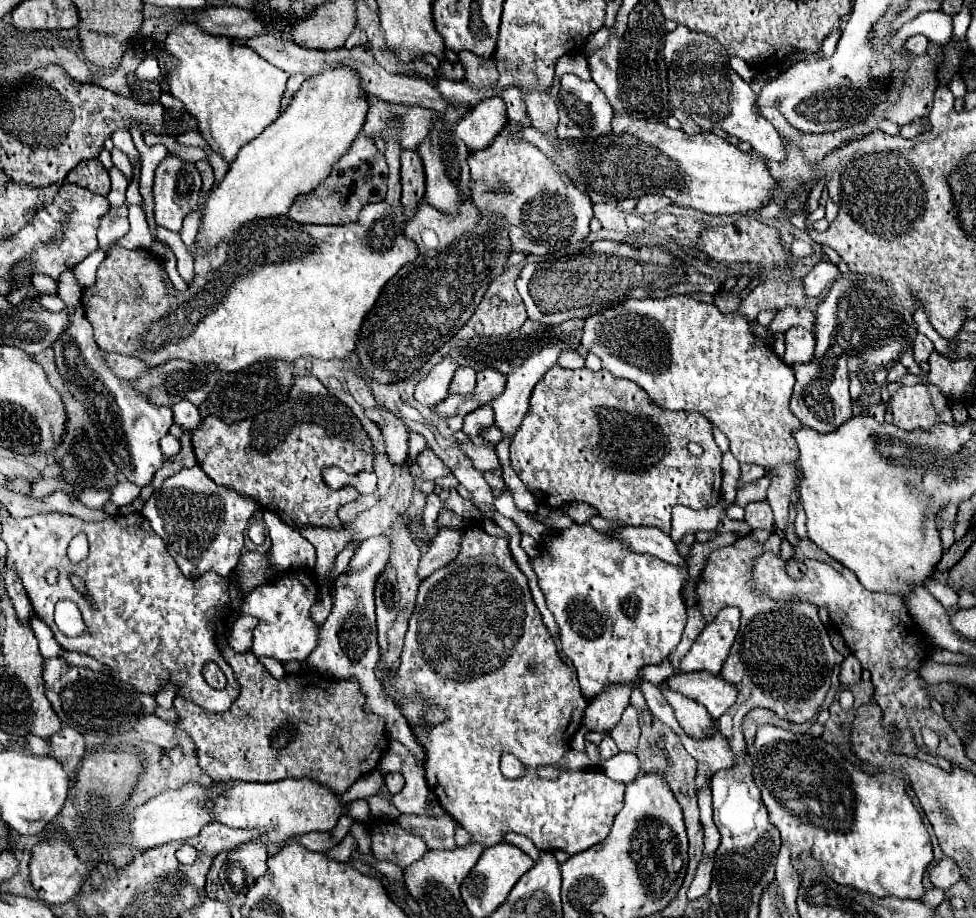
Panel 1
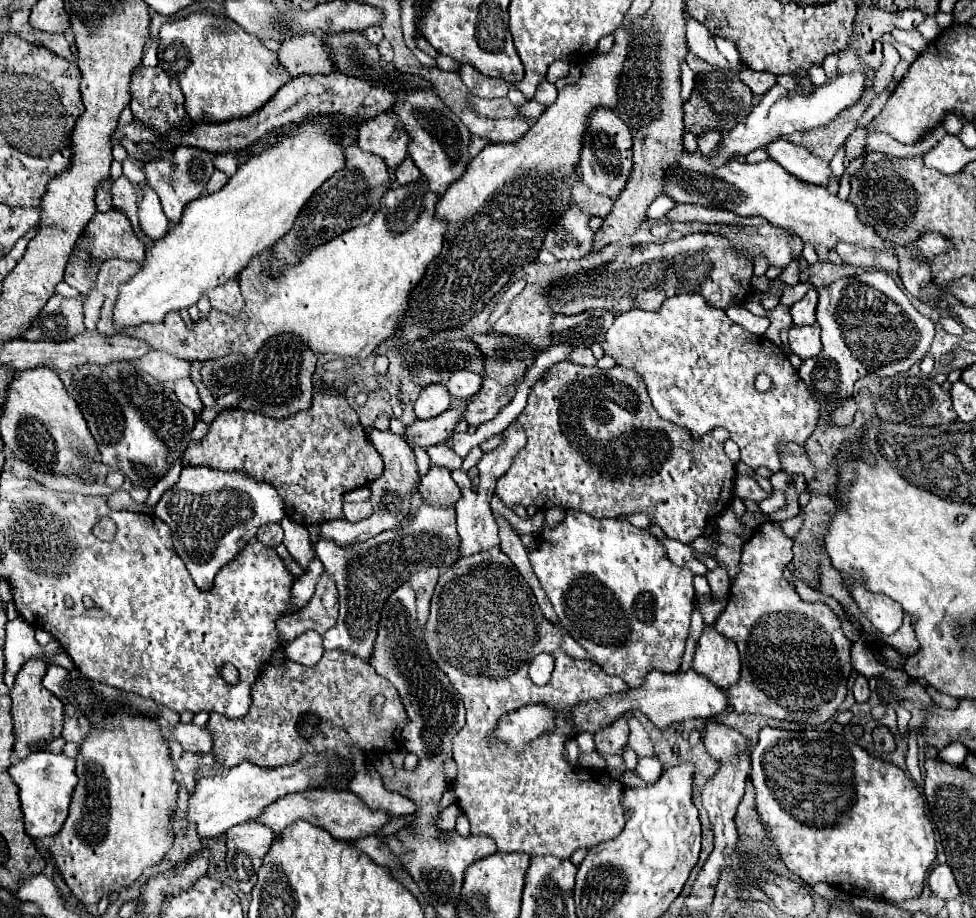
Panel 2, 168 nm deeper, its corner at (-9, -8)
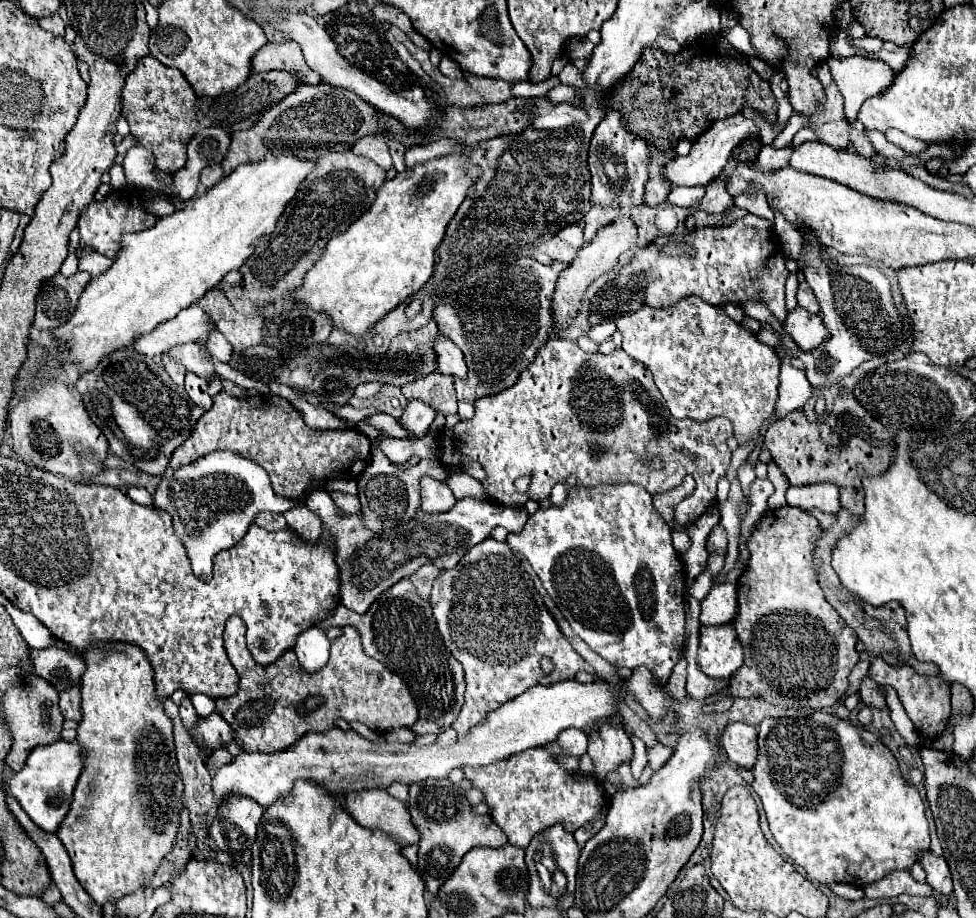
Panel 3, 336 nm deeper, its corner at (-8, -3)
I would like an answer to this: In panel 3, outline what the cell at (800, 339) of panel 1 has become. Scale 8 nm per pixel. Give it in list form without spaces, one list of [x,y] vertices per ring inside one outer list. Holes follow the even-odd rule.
[[[796,307],[788,313],[784,329],[800,345],[802,351],[812,351],[830,337],[830,333],[824,327],[822,317],[810,315],[802,307]]]

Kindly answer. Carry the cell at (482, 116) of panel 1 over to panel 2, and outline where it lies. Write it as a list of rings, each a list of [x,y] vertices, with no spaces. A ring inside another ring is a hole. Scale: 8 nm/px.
[[[529,100],[527,104],[523,104],[523,106],[519,106],[517,108],[519,110],[519,114],[521,116],[525,116],[525,120],[537,120],[541,114],[543,114],[543,106],[541,104],[537,104],[535,100]]]

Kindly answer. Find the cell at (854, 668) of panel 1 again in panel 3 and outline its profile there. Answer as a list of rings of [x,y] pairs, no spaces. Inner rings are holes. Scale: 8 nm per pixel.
[[[866,677],[866,679],[862,681],[862,687],[860,687],[860,699],[862,699],[866,705],[878,707],[878,709],[888,709],[884,689],[882,689],[878,683],[874,683],[870,677]]]

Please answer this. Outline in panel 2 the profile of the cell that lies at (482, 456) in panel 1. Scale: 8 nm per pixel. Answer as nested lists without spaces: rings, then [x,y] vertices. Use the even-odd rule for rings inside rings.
[[[435,444],[431,448],[427,448],[427,454],[431,456],[431,464],[435,466],[445,466],[449,470],[457,470],[461,464],[461,458],[449,450],[445,444]]]

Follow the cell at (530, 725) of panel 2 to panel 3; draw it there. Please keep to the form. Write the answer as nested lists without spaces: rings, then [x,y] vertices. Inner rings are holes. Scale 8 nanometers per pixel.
[[[636,667],[634,675],[616,687],[608,681],[594,681],[582,685],[578,681],[560,681],[552,685],[534,685],[516,699],[500,705],[496,711],[490,711],[488,717],[474,725],[468,735],[454,741],[448,747],[434,745],[416,745],[416,743],[388,743],[388,741],[368,741],[356,731],[342,731],[332,727],[326,733],[306,733],[294,747],[288,747],[282,753],[240,753],[234,761],[220,767],[214,775],[212,789],[214,797],[220,803],[226,795],[248,795],[262,807],[276,803],[278,797],[288,795],[296,779],[312,779],[330,793],[350,793],[364,789],[386,789],[392,783],[414,785],[424,779],[444,779],[456,767],[466,765],[490,765],[502,761],[514,753],[542,747],[556,741],[558,733],[568,727],[584,729],[586,723],[604,719],[618,711],[618,701],[622,691],[634,695],[640,705],[650,713],[654,721],[662,719],[672,705],[672,697],[664,691],[664,685],[654,679],[646,667]]]

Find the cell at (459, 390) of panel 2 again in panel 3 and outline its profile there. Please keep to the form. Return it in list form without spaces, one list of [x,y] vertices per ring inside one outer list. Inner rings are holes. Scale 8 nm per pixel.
[[[438,333],[434,339],[434,353],[436,353],[436,367],[438,371],[446,373],[446,375],[458,375],[458,377],[466,377],[466,361],[462,351],[454,345],[454,341],[450,341],[446,335]]]

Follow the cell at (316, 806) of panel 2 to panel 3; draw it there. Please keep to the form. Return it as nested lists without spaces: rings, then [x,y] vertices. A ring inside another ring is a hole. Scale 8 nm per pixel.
[[[386,789],[348,793],[344,807],[362,827],[382,829],[392,835],[402,847],[420,841],[420,833],[412,825],[406,805],[388,795]]]

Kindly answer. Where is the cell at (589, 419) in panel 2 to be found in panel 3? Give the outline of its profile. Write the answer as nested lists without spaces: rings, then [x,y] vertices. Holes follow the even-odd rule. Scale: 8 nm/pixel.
[[[550,337],[550,341],[544,343],[544,347],[538,351],[538,355],[536,355],[536,359],[530,363],[530,367],[526,367],[526,371],[522,371],[522,375],[520,375],[520,379],[518,379],[518,383],[516,383],[514,387],[508,387],[508,391],[500,391],[498,395],[486,395],[484,399],[478,399],[478,401],[474,403],[474,417],[472,417],[472,419],[458,421],[454,427],[450,427],[450,429],[444,427],[444,429],[442,429],[442,437],[440,437],[440,463],[442,463],[448,471],[466,471],[466,467],[468,467],[472,461],[478,461],[478,463],[482,465],[484,473],[486,473],[486,479],[482,481],[482,487],[484,487],[486,495],[488,495],[492,501],[496,501],[496,503],[500,503],[500,505],[504,505],[504,507],[522,507],[528,499],[540,501],[540,499],[544,499],[544,497],[550,495],[550,491],[552,491],[552,487],[554,487],[556,483],[566,481],[570,475],[576,475],[576,479],[578,479],[576,487],[594,487],[594,485],[598,485],[598,483],[628,483],[628,481],[630,481],[630,483],[642,485],[642,487],[644,487],[648,493],[652,493],[652,495],[654,495],[654,493],[670,491],[670,489],[678,487],[686,475],[692,475],[694,481],[696,481],[696,489],[692,491],[692,495],[684,497],[684,499],[674,507],[674,519],[676,519],[676,523],[682,525],[682,527],[686,527],[686,525],[694,523],[702,513],[706,513],[708,507],[710,507],[710,503],[716,499],[716,483],[718,483],[718,479],[720,479],[722,475],[726,475],[726,469],[728,469],[728,465],[730,465],[730,449],[726,447],[726,437],[732,435],[732,423],[730,423],[730,419],[726,419],[726,417],[710,419],[710,421],[706,421],[706,423],[694,423],[692,419],[682,419],[682,421],[680,421],[680,419],[670,417],[670,411],[666,411],[666,405],[664,405],[662,401],[664,401],[664,399],[662,399],[662,393],[660,393],[658,387],[654,385],[654,379],[652,379],[650,371],[648,371],[642,363],[634,361],[632,357],[628,357],[626,351],[616,349],[616,351],[610,353],[610,355],[584,353],[584,351],[576,345],[576,341],[560,339],[560,337]],[[654,455],[660,455],[662,461],[664,461],[664,469],[662,469],[662,471],[656,471],[656,469],[652,469],[652,467],[648,467],[648,465],[642,463],[642,459],[650,459],[650,457],[654,457]],[[520,477],[530,477],[530,487],[528,487],[526,493],[518,493],[518,491],[514,489],[514,481],[520,479]]]

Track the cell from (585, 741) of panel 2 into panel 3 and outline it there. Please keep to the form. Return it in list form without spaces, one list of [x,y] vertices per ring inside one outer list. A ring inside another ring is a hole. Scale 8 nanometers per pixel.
[[[568,727],[564,731],[560,731],[556,743],[560,745],[562,753],[564,755],[574,755],[574,757],[580,757],[586,753],[586,747],[588,747],[588,737],[586,733],[582,733],[580,729],[574,729],[574,727]]]

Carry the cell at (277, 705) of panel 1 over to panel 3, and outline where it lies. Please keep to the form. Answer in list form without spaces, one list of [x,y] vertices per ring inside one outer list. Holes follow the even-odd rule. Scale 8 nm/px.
[[[230,617],[226,621],[224,647],[240,675],[240,689],[230,699],[218,699],[216,713],[234,727],[236,741],[242,743],[246,751],[284,751],[304,733],[322,733],[332,729],[336,719],[344,719],[348,723],[360,721],[376,733],[388,733],[416,723],[418,707],[406,687],[406,681],[362,651],[356,627],[344,627],[344,635],[332,641],[326,667],[314,673],[300,669],[294,651],[286,651],[270,665],[254,663],[244,643],[245,633],[246,626],[240,617]]]

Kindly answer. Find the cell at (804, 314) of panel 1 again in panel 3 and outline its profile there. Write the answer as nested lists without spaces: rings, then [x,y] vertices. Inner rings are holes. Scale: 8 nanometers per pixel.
[[[806,281],[800,283],[800,287],[798,287],[798,305],[804,307],[806,311],[810,311],[810,313],[820,313],[818,299],[814,297],[814,293],[812,293],[812,289]]]

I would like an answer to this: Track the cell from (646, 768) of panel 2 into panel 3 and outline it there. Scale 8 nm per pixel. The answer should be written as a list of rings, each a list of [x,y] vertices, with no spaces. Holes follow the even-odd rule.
[[[656,743],[652,749],[648,749],[648,759],[650,759],[652,771],[658,771],[672,757],[672,753],[674,753],[674,749],[666,747],[662,743]]]

